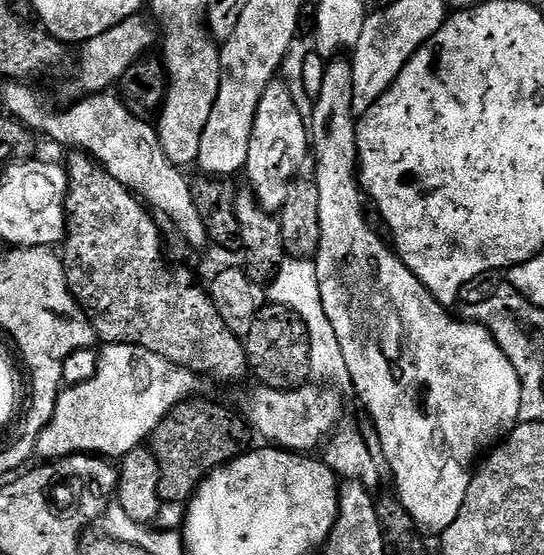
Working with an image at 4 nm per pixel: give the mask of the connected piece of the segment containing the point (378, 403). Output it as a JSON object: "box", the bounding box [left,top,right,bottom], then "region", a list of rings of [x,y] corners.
{"box":[310,61,522,532],"region":[[[329,61],[327,63],[322,90],[315,99],[313,110],[314,128],[310,133],[310,150],[314,155],[314,162],[316,158],[314,177],[318,184],[318,216],[322,220],[322,240],[318,252],[314,256],[314,261],[318,272],[318,288],[322,292],[322,308],[326,308],[326,316],[334,328],[334,336],[338,336],[338,345],[342,347],[342,357],[346,359],[346,368],[350,368],[352,390],[354,394],[360,397],[361,404],[368,409],[368,414],[372,417],[373,424],[376,425],[376,434],[380,437],[381,451],[379,450],[379,453],[382,458],[382,453],[384,453],[384,458],[388,461],[389,468],[392,469],[392,478],[396,481],[395,497],[399,498],[400,503],[406,508],[406,512],[410,512],[410,516],[415,520],[421,531],[424,529],[443,532],[446,528],[450,528],[450,524],[454,524],[454,520],[466,500],[466,492],[470,488],[470,480],[473,475],[472,469],[477,465],[478,459],[489,448],[495,447],[497,443],[507,438],[510,431],[520,422],[519,406],[522,404],[520,377],[514,368],[514,364],[510,364],[506,352],[502,352],[502,348],[487,328],[478,322],[461,320],[459,317],[456,319],[450,312],[449,307],[438,304],[438,300],[434,300],[432,293],[412,275],[410,268],[406,268],[406,264],[400,259],[395,249],[387,241],[384,243],[372,231],[372,226],[368,223],[367,216],[364,215],[366,198],[362,193],[358,177],[358,155],[356,152],[356,127],[358,122],[354,117],[354,76],[352,75],[351,61]]]}

